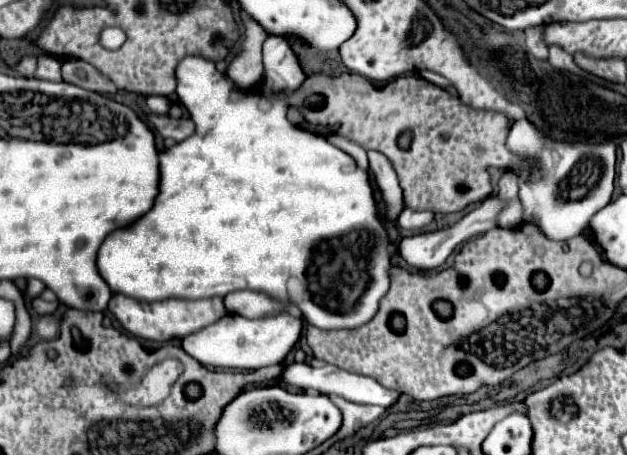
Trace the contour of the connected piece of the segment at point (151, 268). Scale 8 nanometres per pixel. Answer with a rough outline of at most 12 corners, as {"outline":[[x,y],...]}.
{"outline":[[177,65],[195,133],[97,269],[137,301],[251,289],[319,329],[389,289],[367,173]]}

